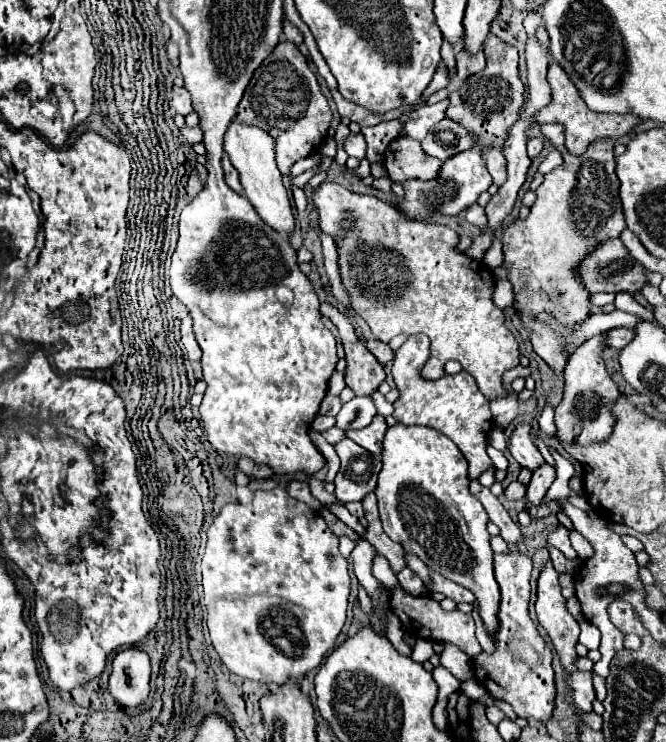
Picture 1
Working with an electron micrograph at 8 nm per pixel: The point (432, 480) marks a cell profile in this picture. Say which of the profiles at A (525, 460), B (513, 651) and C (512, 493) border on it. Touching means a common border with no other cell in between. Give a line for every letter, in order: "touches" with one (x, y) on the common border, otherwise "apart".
A: apart
B: touches (498, 593)
C: apart

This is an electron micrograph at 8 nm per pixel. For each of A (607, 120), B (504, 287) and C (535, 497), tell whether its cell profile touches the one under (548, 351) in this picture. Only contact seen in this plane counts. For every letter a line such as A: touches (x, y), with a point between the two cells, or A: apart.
A: touches (564, 143)
B: touches (513, 291)
C: apart

